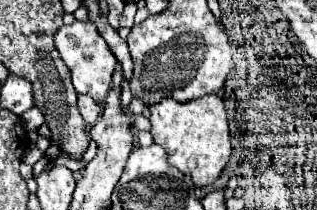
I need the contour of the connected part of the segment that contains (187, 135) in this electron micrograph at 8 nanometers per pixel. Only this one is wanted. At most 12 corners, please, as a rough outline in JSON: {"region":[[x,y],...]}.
{"region":[[222,96],[150,106],[168,162],[212,184],[232,152]]}

